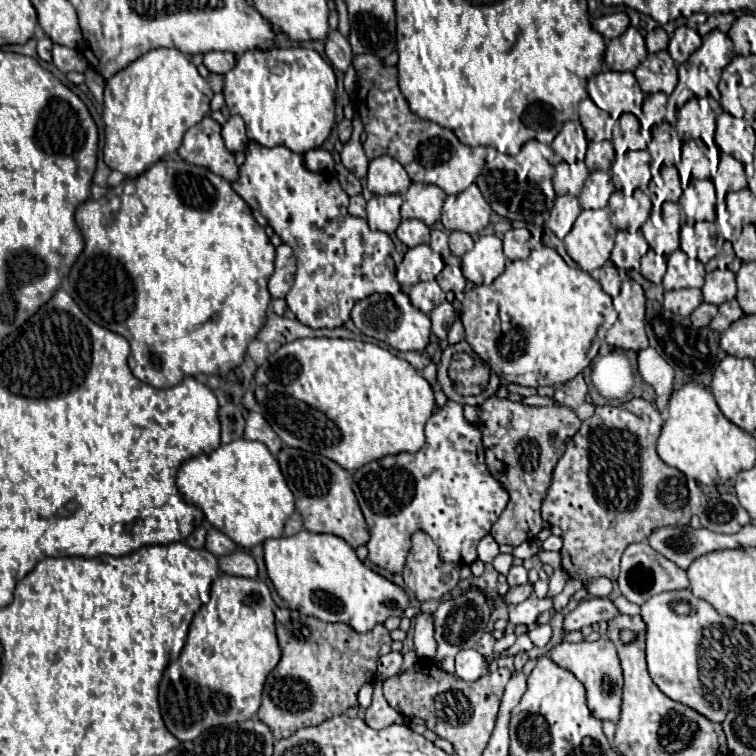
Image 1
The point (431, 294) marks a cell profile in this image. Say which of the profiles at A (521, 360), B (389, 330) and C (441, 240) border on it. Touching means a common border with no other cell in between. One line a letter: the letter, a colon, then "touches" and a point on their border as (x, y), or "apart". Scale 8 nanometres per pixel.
A: apart
B: touches (416, 307)
C: apart

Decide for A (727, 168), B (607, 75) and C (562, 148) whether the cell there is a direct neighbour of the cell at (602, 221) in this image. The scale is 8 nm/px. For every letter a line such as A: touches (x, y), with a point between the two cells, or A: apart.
A: apart
B: apart
C: apart

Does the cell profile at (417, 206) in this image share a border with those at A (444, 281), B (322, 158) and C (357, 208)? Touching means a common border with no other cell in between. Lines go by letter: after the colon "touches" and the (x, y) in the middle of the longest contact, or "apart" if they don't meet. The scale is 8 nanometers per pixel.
A: apart
B: apart
C: apart

